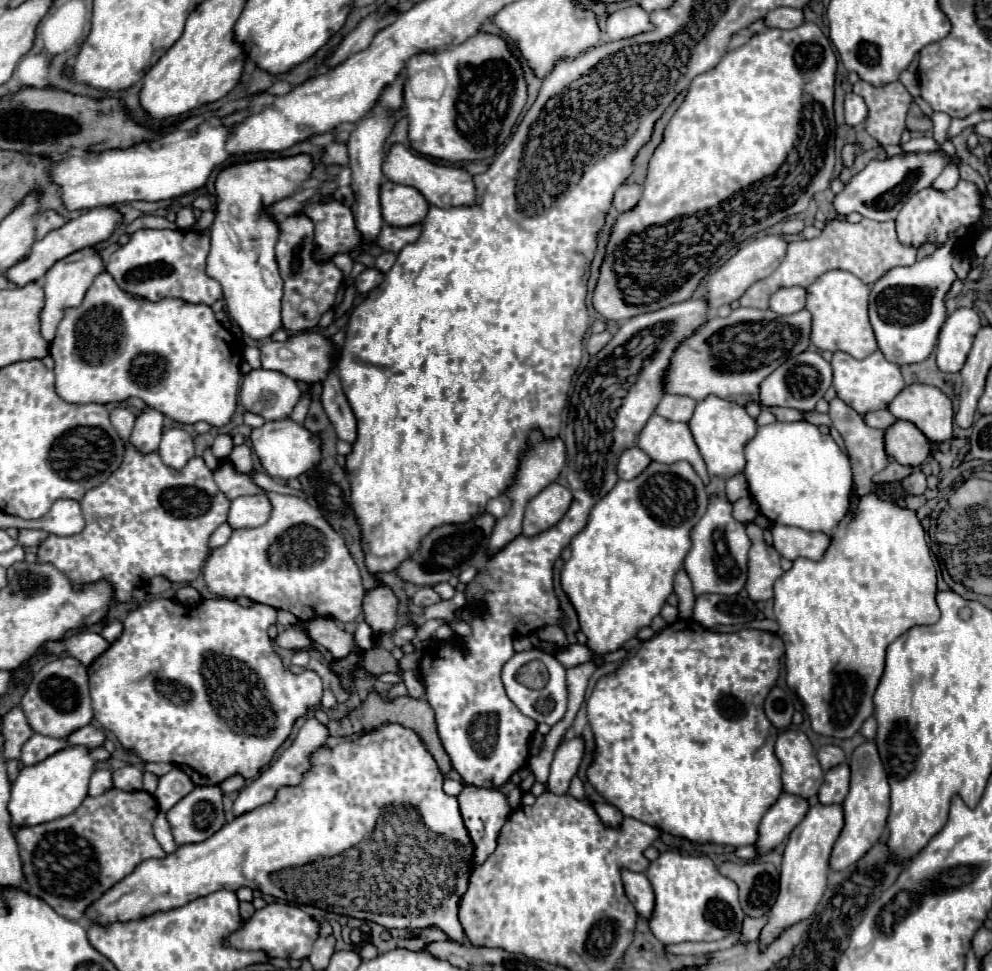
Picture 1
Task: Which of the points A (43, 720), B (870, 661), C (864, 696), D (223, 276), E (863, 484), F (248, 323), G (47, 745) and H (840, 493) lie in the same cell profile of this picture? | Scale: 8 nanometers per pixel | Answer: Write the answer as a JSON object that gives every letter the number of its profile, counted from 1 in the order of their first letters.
{"A":1,"B":2,"C":2,"D":3,"E":4,"F":3,"G":5,"H":6}

